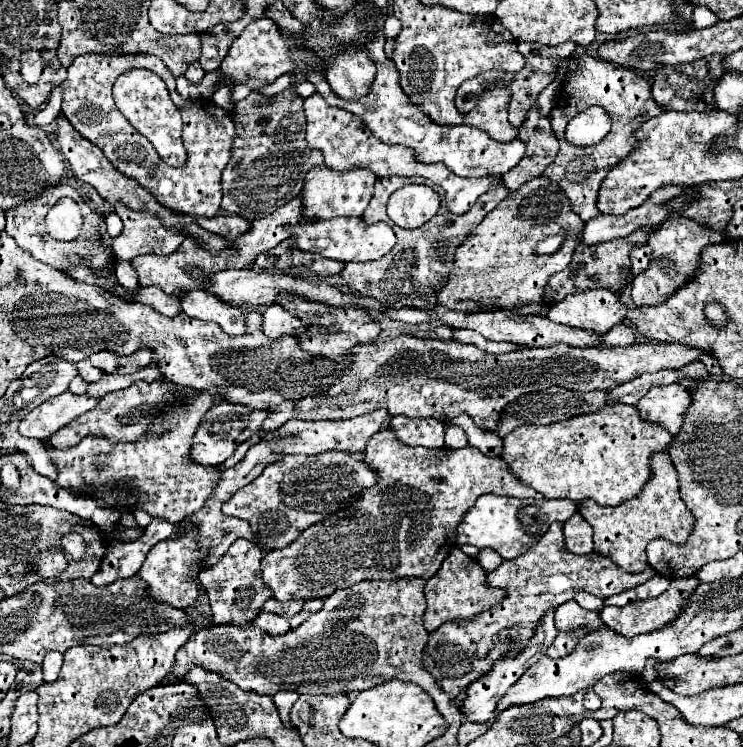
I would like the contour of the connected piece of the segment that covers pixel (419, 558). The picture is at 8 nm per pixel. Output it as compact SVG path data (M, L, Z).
M381 428L365 448L365 460L371 468L377 470L379 482L375 488L363 492L363 496L337 514L331 514L319 524L309 526L301 536L281 550L271 550L261 560L261 578L263 584L273 592L277 600L291 600L291 598L327 598L339 588L349 588L361 580L395 580L395 578L431 578L441 562L447 558L451 548L457 546L457 524L461 516L475 504L481 494L501 494L501 496L515 496L515 498L539 498L539 492L521 484L505 466L505 462L495 456L487 456L475 446L465 448L423 448L423 446L405 446L395 440L393 432Z

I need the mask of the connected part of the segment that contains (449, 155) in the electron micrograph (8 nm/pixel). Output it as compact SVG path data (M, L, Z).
M377 22L373 26L375 36L369 44L367 50L371 54L371 58L377 62L377 74L370 88L370 92L363 96L363 100L343 100L339 98L331 86L327 84L325 76L307 68L307 80L311 80L317 88L317 92L321 92L321 96L325 98L325 102L329 106L337 106L337 108L345 108L349 112L353 112L355 116L359 116L359 120L363 122L363 126L367 126L379 140L387 142L387 144L401 144L407 146L411 150L415 150L415 158L419 162L441 162L445 164L451 172L455 172L457 176L491 176L491 174L503 174L507 170L511 170L521 158L523 158L523 140L515 138L511 142L497 142L491 140L487 136L487 132L481 132L473 126L441 126L435 124L429 116L423 116L423 110L413 104L407 94L403 92L401 84L399 84L399 72L395 68L395 62L387 56L381 54L381 58L377 58L379 52L383 52L383 28L381 22Z

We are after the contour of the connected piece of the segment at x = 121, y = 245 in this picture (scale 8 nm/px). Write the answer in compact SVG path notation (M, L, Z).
M121 200L113 204L115 214L123 220L123 232L113 238L117 260L133 260L139 254L171 254L185 240L183 230L165 228L159 216L145 210L131 210Z

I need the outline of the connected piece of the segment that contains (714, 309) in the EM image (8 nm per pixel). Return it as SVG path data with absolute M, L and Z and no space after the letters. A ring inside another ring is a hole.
M708 304L705 307L705 316L711 324L715 326L724 326L727 323L727 315L720 304Z

